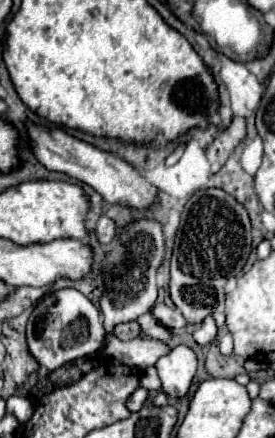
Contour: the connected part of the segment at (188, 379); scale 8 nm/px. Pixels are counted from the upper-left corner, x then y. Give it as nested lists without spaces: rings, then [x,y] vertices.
[[[176,346],[156,362],[162,390],[172,398],[184,398],[196,376],[196,354],[188,346]]]

